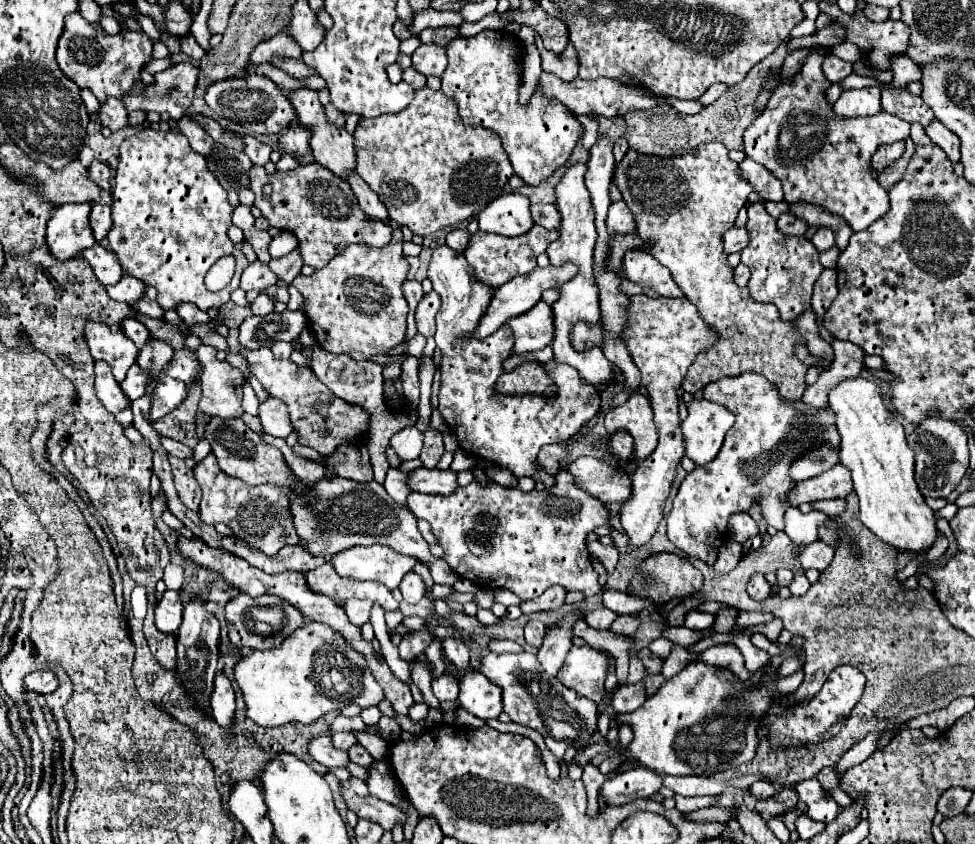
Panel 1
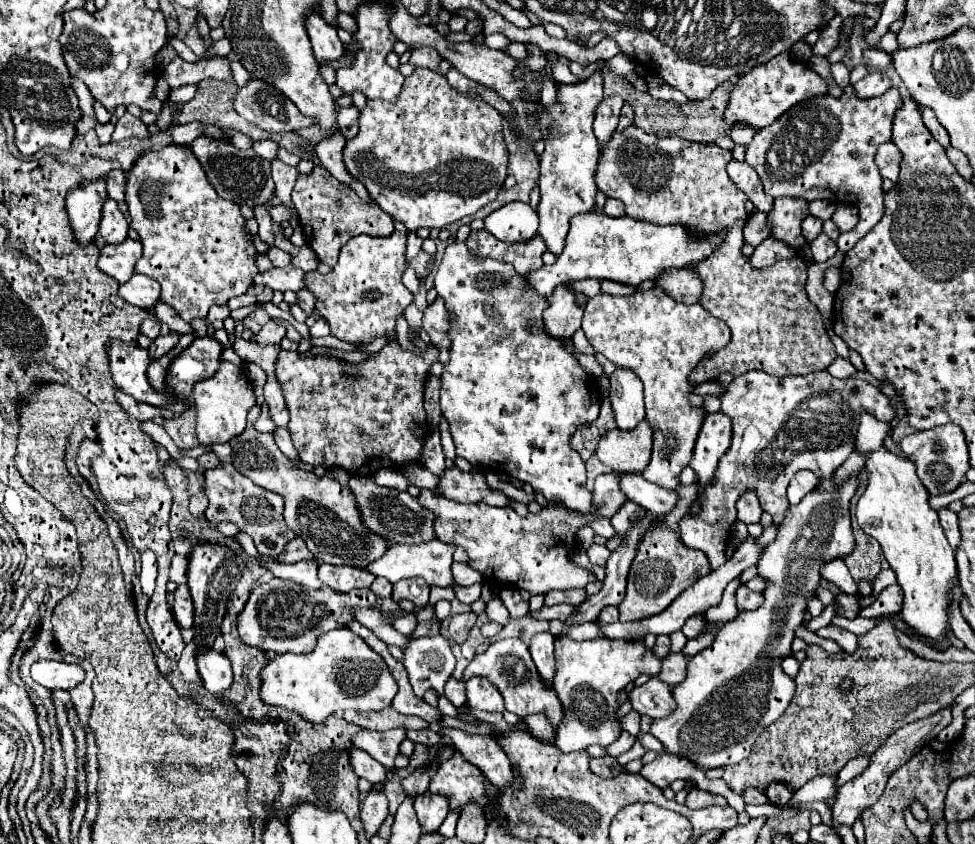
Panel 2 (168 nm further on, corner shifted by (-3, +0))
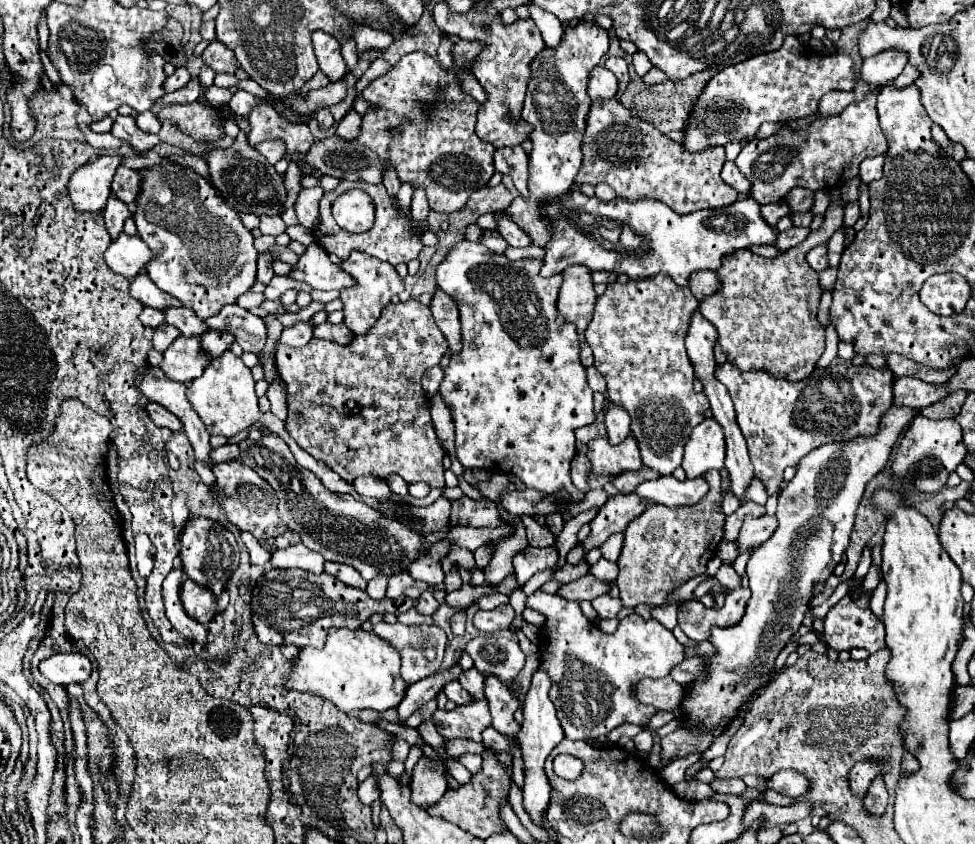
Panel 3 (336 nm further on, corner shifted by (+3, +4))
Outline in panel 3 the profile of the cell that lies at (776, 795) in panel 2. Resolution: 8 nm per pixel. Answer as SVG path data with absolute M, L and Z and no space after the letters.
M780 770L776 772L770 780L768 780L770 788L780 792L782 796L790 796L790 798L796 798L796 796L802 796L806 790L808 790L808 780L794 772L794 770Z

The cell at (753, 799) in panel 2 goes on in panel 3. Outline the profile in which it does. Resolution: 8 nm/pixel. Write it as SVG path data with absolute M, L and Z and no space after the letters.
M714 778L710 786L716 792L722 792L722 794L742 794L742 788L746 788L746 784L740 778L734 778L734 780L718 780L718 778Z

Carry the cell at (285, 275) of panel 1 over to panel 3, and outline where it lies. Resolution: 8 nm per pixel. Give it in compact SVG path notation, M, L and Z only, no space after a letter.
M260 216L260 232L262 234L270 234L270 236L278 236L286 230L286 224L282 222L280 216Z

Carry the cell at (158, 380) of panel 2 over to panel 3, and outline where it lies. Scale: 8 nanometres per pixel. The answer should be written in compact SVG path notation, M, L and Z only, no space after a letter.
M178 336L170 348L164 352L164 360L160 368L164 370L166 378L174 382L192 382L202 374L202 370L208 366L208 358L200 352L200 338L186 338Z

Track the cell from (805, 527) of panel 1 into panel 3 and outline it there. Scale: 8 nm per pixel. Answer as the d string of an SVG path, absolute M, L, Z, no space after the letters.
M890 406L890 410L882 416L880 430L878 434L870 438L856 438L850 442L830 442L824 444L798 462L798 472L788 482L780 496L778 496L778 528L772 534L770 540L766 540L762 546L758 546L746 566L746 574L750 580L750 590L752 598L748 600L746 612L738 626L728 626L728 628L710 628L710 638L712 646L716 652L712 656L702 656L704 666L706 666L706 678L698 678L694 686L686 686L684 698L680 704L680 716L682 716L682 726L692 728L694 734L714 734L720 736L730 722L740 714L744 704L748 704L756 692L766 688L770 682L770 676L774 674L774 660L780 654L780 650L792 640L794 634L798 634L798 628L802 626L804 614L808 610L808 602L814 592L816 582L826 582L836 564L840 562L844 550L848 548L850 534L852 534L852 524L854 524L854 514L856 506L862 498L866 482L870 482L886 464L890 456L890 448L894 446L898 434L904 430L904 426L910 422L912 414L916 410L908 408L898 408Z

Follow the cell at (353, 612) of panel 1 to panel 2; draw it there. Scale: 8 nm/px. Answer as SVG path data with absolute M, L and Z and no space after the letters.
M376 578L370 588L380 598L390 598L390 594L392 594L392 584L386 578Z

